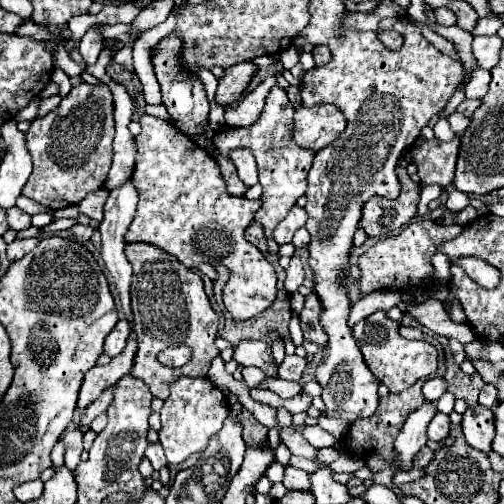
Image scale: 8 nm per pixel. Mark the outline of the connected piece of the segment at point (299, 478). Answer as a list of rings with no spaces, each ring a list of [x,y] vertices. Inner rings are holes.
[[[286,467],[286,473],[284,473],[284,481],[288,491],[310,491],[310,477],[306,471],[302,469],[296,469],[296,467]]]

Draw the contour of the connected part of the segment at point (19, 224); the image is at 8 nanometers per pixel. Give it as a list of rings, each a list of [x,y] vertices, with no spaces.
[[[14,207],[14,209],[8,209],[6,213],[8,213],[10,229],[14,229],[14,231],[22,231],[22,229],[28,229],[28,227],[30,227],[30,219],[32,219],[32,217],[30,217],[28,213],[24,213],[22,209]]]

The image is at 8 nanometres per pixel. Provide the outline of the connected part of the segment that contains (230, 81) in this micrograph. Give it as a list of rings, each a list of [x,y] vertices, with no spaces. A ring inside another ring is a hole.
[[[250,61],[232,65],[230,69],[226,69],[226,75],[218,81],[218,91],[216,91],[218,105],[226,105],[226,103],[232,105],[234,101],[238,101],[244,89],[250,85],[256,71],[258,71],[258,65]]]

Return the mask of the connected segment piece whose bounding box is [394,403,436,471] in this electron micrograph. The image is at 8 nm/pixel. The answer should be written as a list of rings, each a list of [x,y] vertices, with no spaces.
[[[436,403],[422,405],[422,409],[416,409],[414,413],[410,413],[410,419],[406,419],[406,423],[394,443],[394,451],[398,455],[396,463],[394,463],[396,471],[406,471],[412,467],[416,453],[428,441],[426,429],[428,429],[428,423],[432,421],[434,415],[436,415]]]

